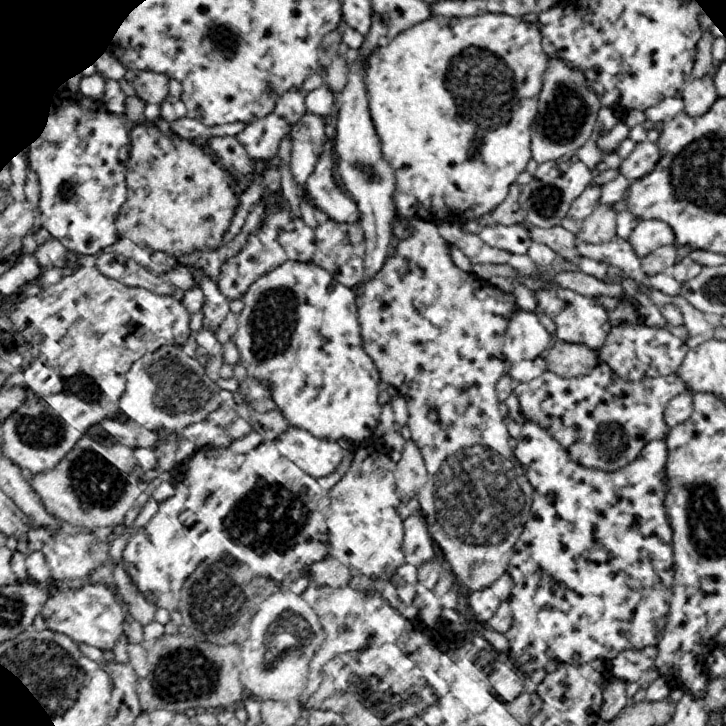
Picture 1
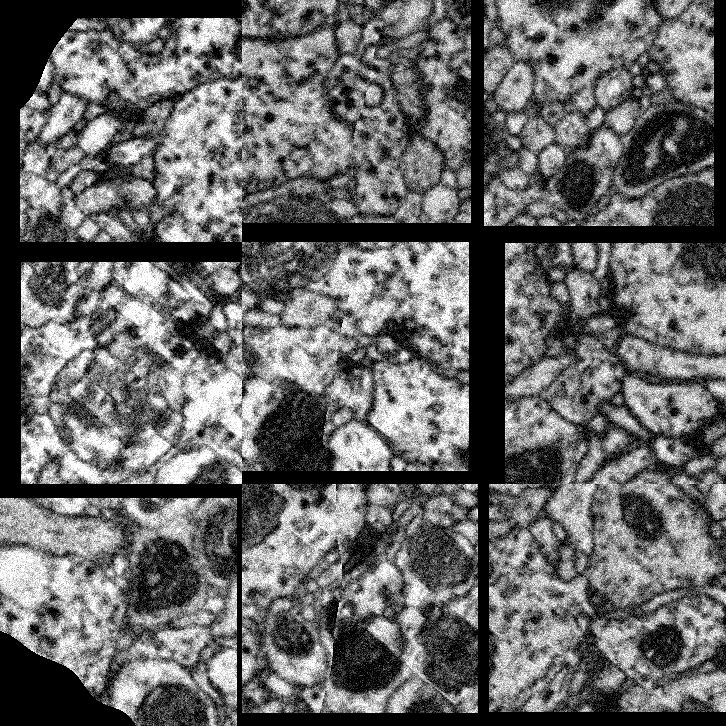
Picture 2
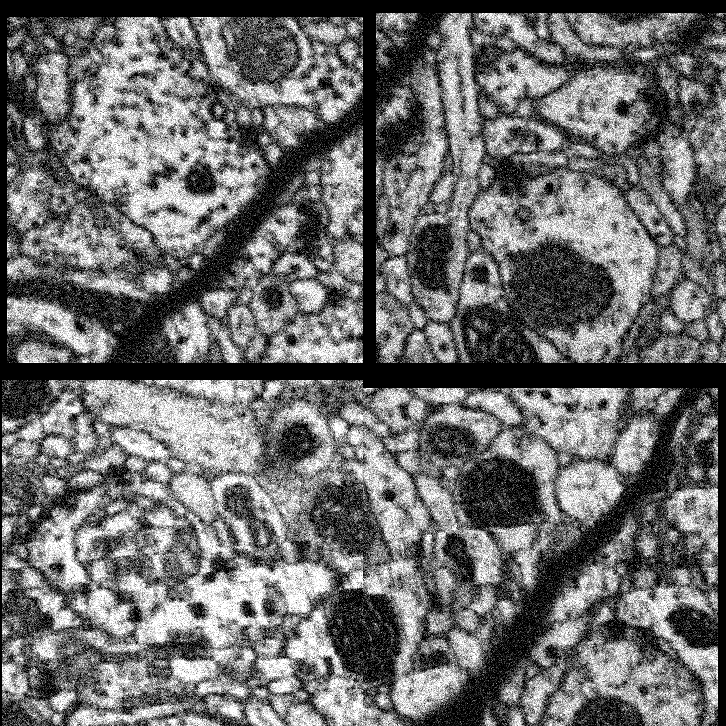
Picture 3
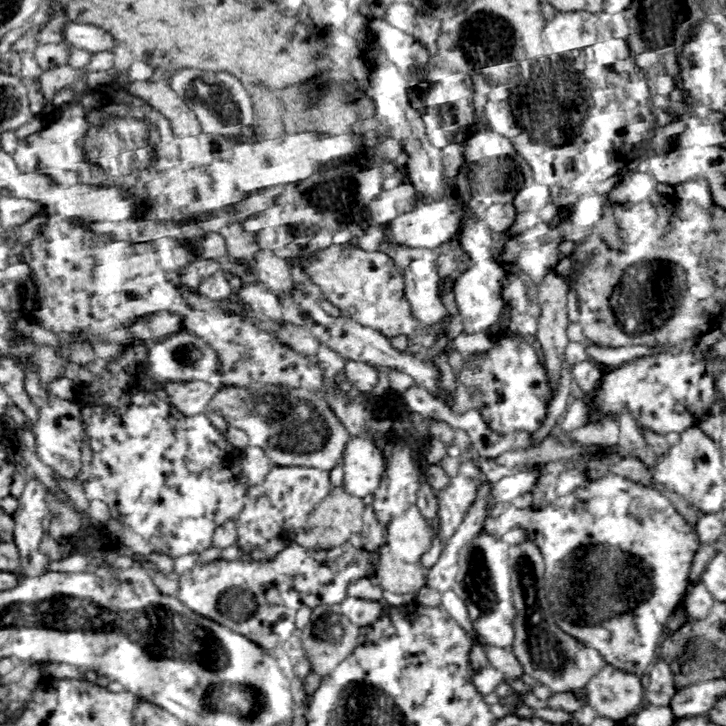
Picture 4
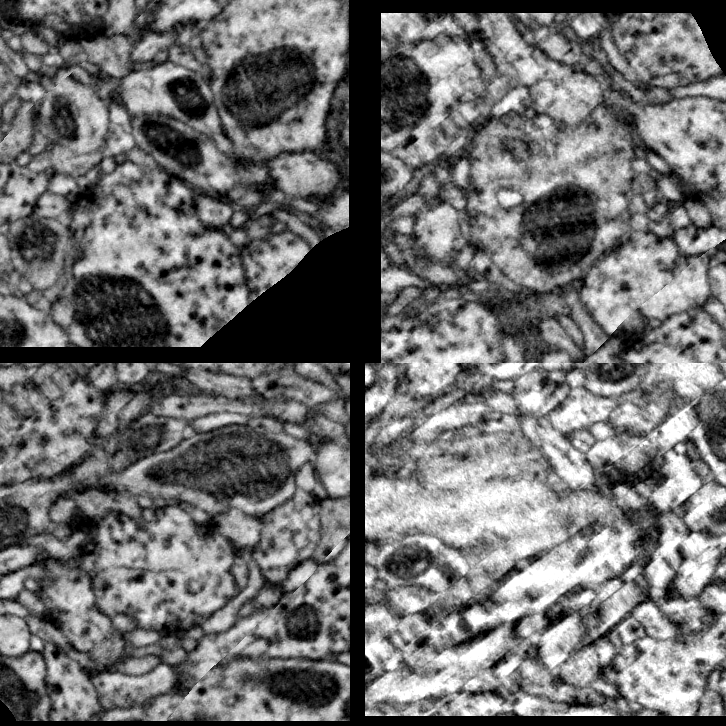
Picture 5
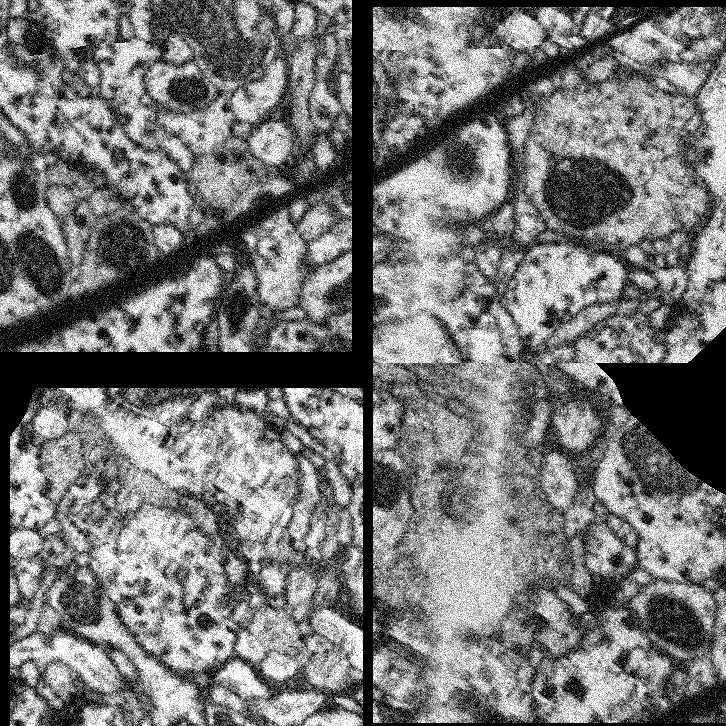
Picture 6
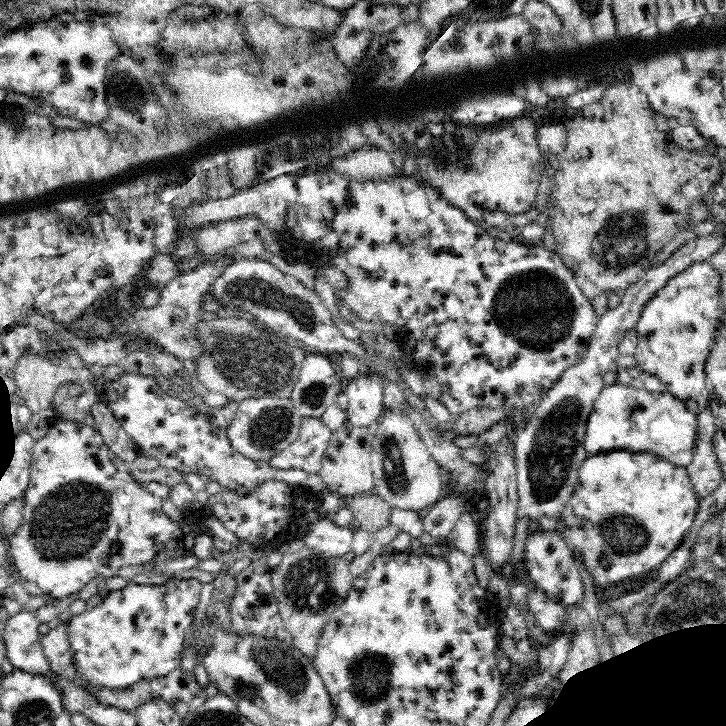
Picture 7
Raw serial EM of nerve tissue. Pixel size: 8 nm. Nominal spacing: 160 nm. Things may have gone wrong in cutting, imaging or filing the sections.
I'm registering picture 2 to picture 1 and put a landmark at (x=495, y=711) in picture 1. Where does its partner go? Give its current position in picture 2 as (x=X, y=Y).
(x=110, y=283)

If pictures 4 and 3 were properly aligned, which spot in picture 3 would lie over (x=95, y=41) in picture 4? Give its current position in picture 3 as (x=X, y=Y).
(x=124, y=440)

